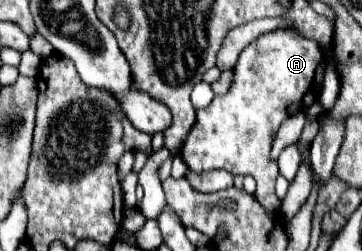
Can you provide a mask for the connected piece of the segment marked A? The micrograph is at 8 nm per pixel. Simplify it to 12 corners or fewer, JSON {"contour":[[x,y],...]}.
{"contour":[[317,41],[247,45],[227,95],[197,111],[191,171],[251,175],[279,213],[269,159],[285,117],[323,85]]}

